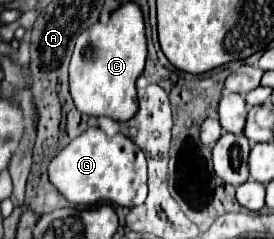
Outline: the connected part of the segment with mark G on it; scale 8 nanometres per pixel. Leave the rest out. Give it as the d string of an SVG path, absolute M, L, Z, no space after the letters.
M90 127L62 149L50 161L48 177L74 207L96 207L102 203L136 207L146 201L148 193L144 153L122 133L108 137L98 127Z

